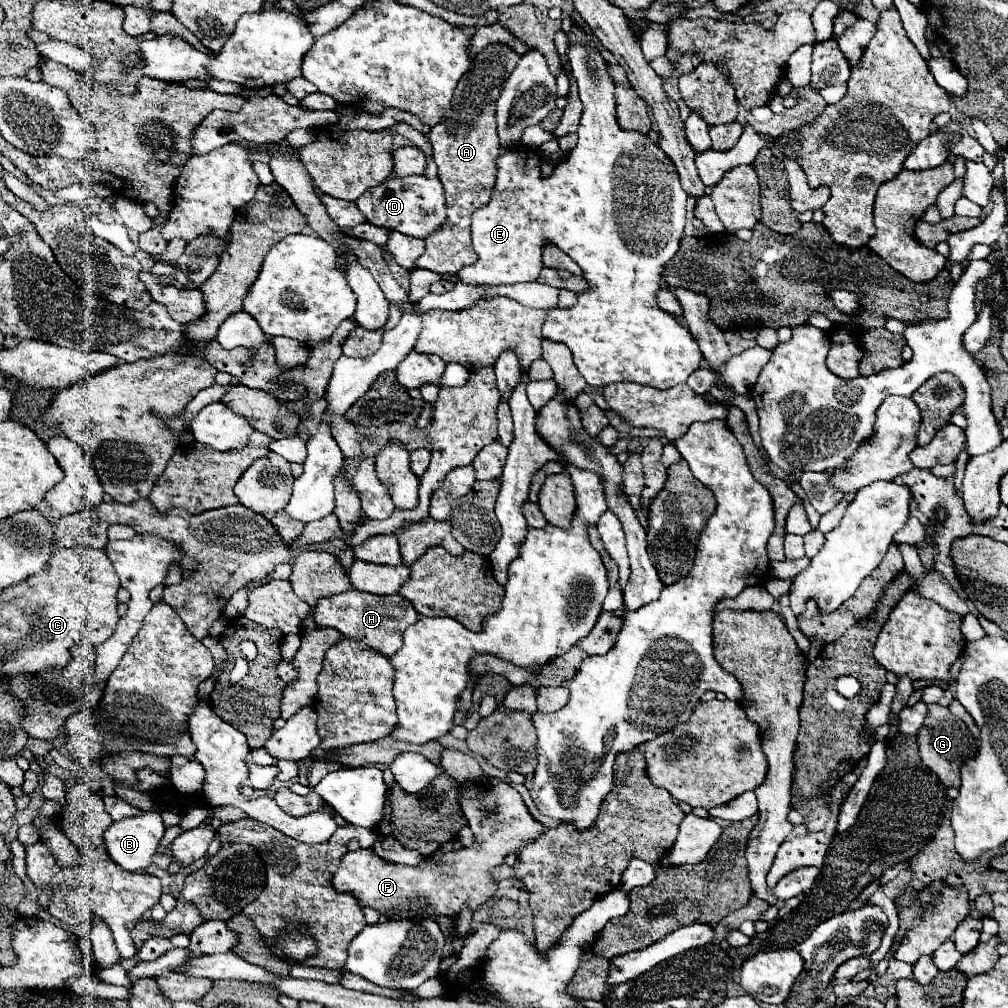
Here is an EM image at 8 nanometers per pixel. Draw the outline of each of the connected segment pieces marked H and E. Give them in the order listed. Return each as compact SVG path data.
M355 589L347 593L339 593L333 597L319 599L315 609L315 623L319 627L335 627L343 631L345 637L365 643L369 649L381 653L381 655L393 655L395 647L401 647L403 643L403 631L419 619L413 605L399 597L399 595L371 595L371 593L359 593Z
M569 17L563 19L563 29L567 35L573 35L569 59L579 85L579 99L585 107L579 123L577 147L555 165L553 175L547 179L541 177L541 157L531 147L521 145L499 155L497 183L491 201L475 211L471 223L473 249L479 259L463 267L457 279L473 285L536 281L543 268L543 243L555 243L583 269L589 291L579 293L577 305L571 309L550 310L543 325L543 337L561 341L571 349L575 365L589 385L603 387L615 381L635 381L655 389L669 389L677 383L685 383L687 377L701 367L703 359L695 337L655 303L655 293L661 289L663 265L677 253L679 239L683 237L687 193L681 187L675 163L671 163L667 153L649 135L619 129L615 119L615 87L607 75L607 63L599 53L595 37L583 29L577 31L577 25Z

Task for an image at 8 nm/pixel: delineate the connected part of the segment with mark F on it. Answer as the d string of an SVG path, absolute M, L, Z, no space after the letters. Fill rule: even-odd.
M487 777L483 783L459 783L457 791L463 815L475 833L475 843L471 847L455 853L435 853L429 863L417 867L387 863L371 849L349 851L333 877L335 889L357 895L361 905L389 913L389 917L451 917L457 915L465 903L477 909L483 901L493 897L499 887L493 879L493 869L505 863L507 853L517 853L523 845L535 841L547 829L533 819L519 791L515 791L505 779ZM483 805L493 811L481 809Z

